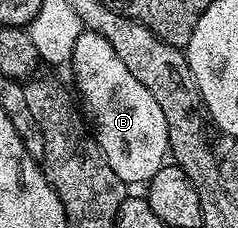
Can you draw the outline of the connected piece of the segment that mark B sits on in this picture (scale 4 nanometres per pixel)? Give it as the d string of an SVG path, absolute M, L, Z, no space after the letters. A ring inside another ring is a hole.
M83 31L79 35L73 48L72 69L73 77L77 80L76 92L79 97L81 92L80 100L83 102L84 112L91 122L92 132L107 163L111 163L111 171L115 171L115 175L119 175L119 179L123 179L129 187L139 184L140 181L141 184L148 183L155 175L155 171L159 171L162 165L166 164L169 153L167 119L163 119L163 107L159 107L159 103L155 103L155 95L151 95L151 91L147 91L147 87L143 87L143 83L139 83L139 79L135 79L131 71L127 71L123 59L115 55L115 47L111 47L111 43L103 39L103 35L88 31Z

